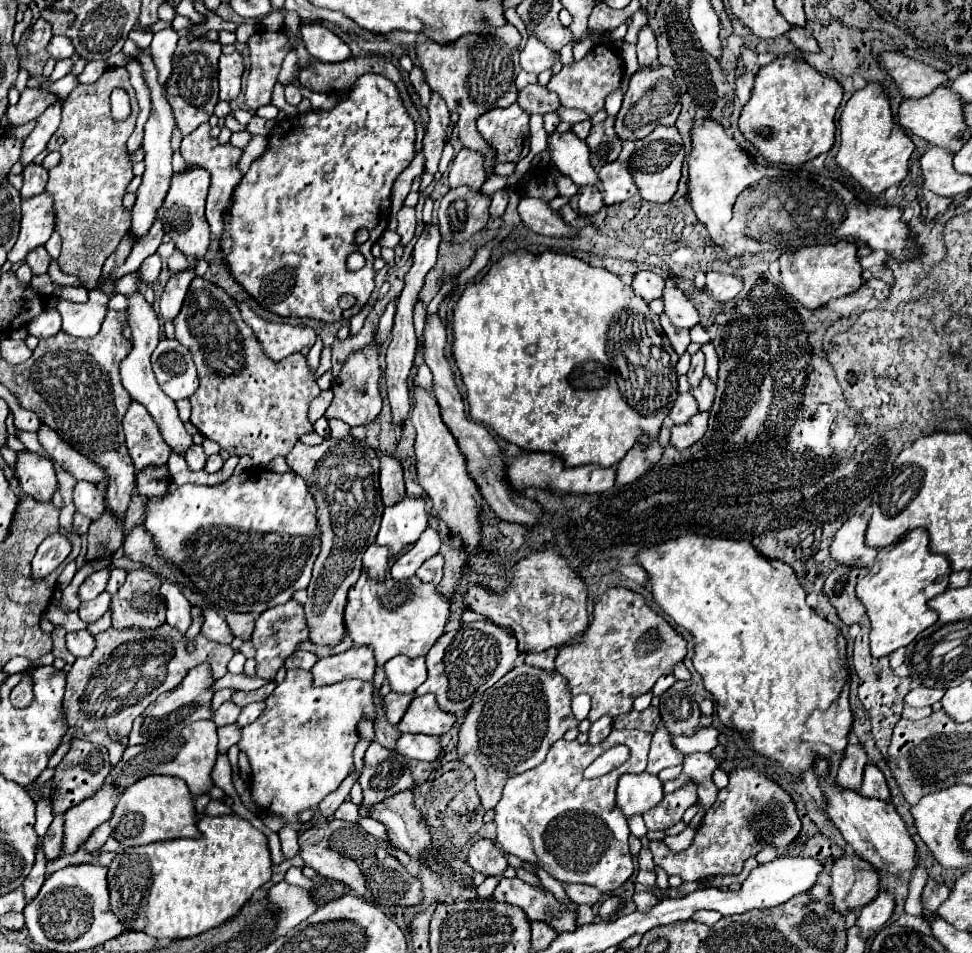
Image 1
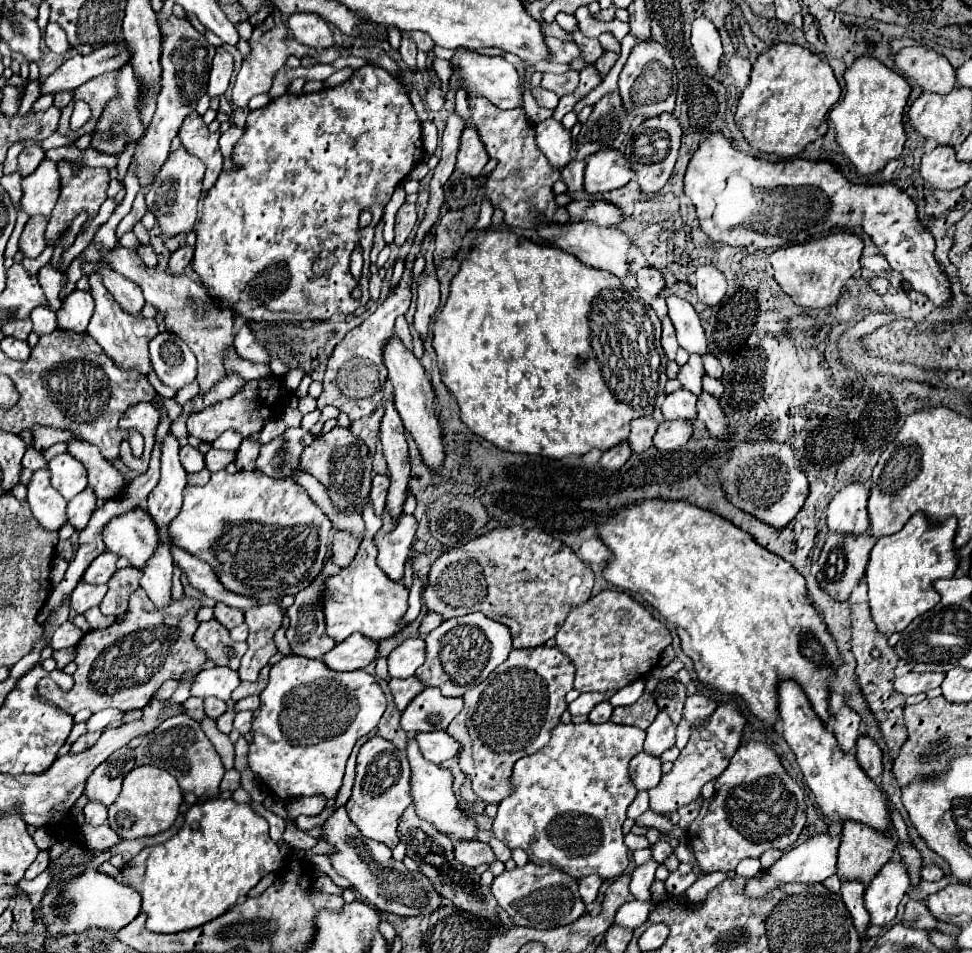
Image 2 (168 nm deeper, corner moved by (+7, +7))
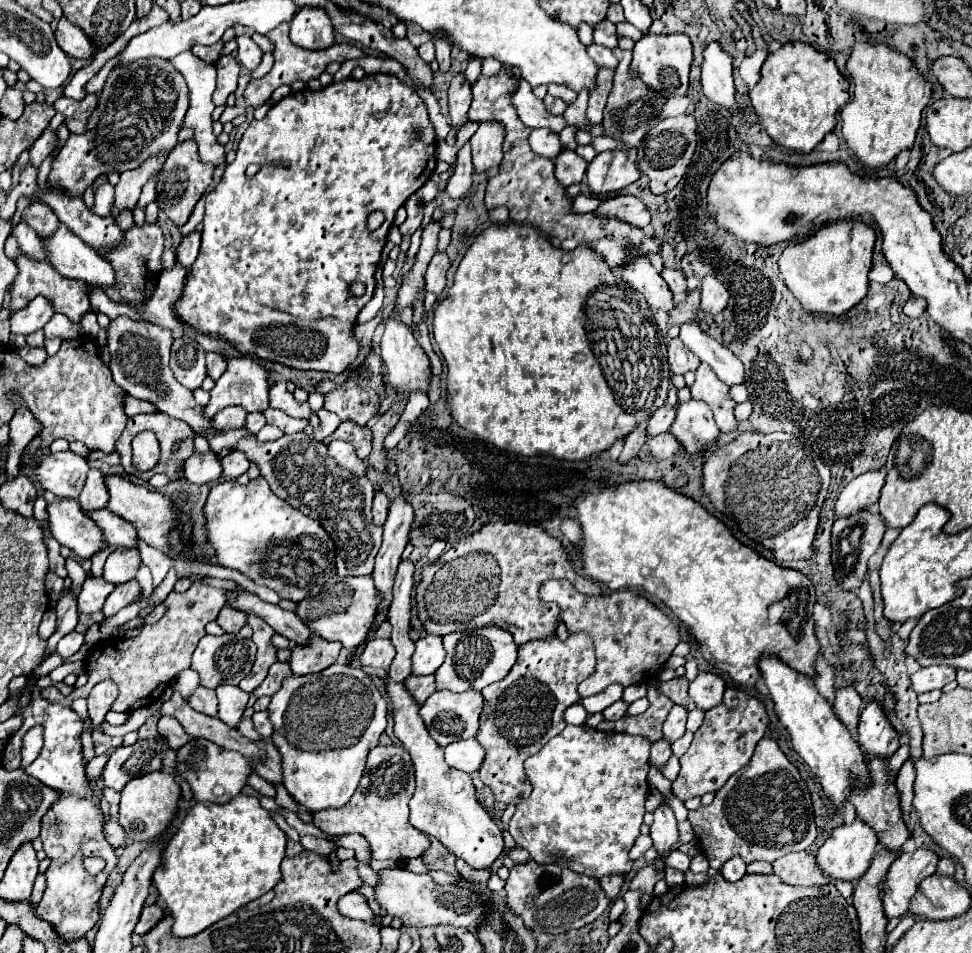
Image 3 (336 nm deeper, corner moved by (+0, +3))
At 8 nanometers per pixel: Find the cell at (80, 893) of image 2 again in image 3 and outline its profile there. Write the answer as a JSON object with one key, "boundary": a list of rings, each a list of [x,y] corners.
{"boundary":[[[150,905],[150,907],[144,907],[142,909],[142,915],[140,915],[140,921],[136,925],[136,933],[138,935],[146,935],[148,931],[152,931],[152,927],[164,917],[164,909],[158,907],[158,905]]]}

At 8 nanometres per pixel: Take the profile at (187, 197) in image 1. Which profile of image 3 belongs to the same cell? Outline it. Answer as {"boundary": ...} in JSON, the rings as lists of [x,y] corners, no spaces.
{"boundary":[[[194,139],[182,141],[182,143],[178,143],[178,145],[170,151],[170,155],[168,155],[164,167],[160,169],[160,175],[158,175],[156,203],[158,203],[158,207],[160,207],[178,227],[182,227],[182,225],[188,221],[194,205],[196,205],[198,199],[206,193],[208,185],[212,183],[214,169],[216,169],[214,165],[200,161]]]}

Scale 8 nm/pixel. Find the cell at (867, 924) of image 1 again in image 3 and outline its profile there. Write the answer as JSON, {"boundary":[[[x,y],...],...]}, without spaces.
{"boundary":[[[916,849],[912,853],[902,853],[890,867],[884,881],[884,915],[888,919],[900,917],[908,911],[910,899],[916,893],[922,879],[936,871],[938,855],[930,849]]]}

